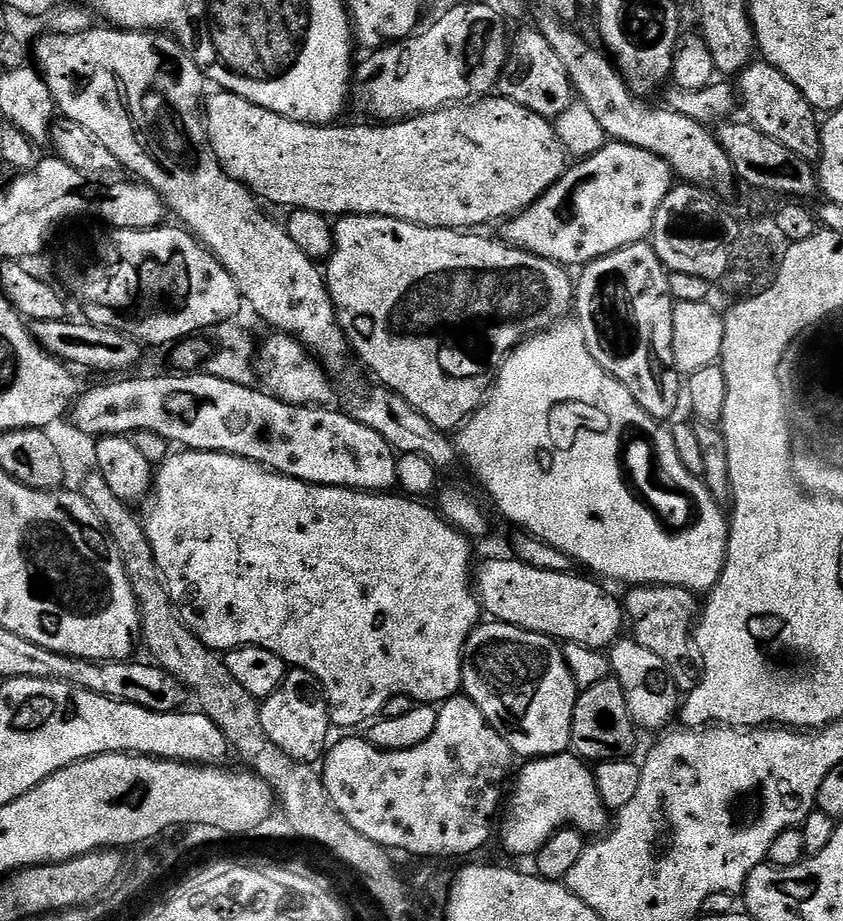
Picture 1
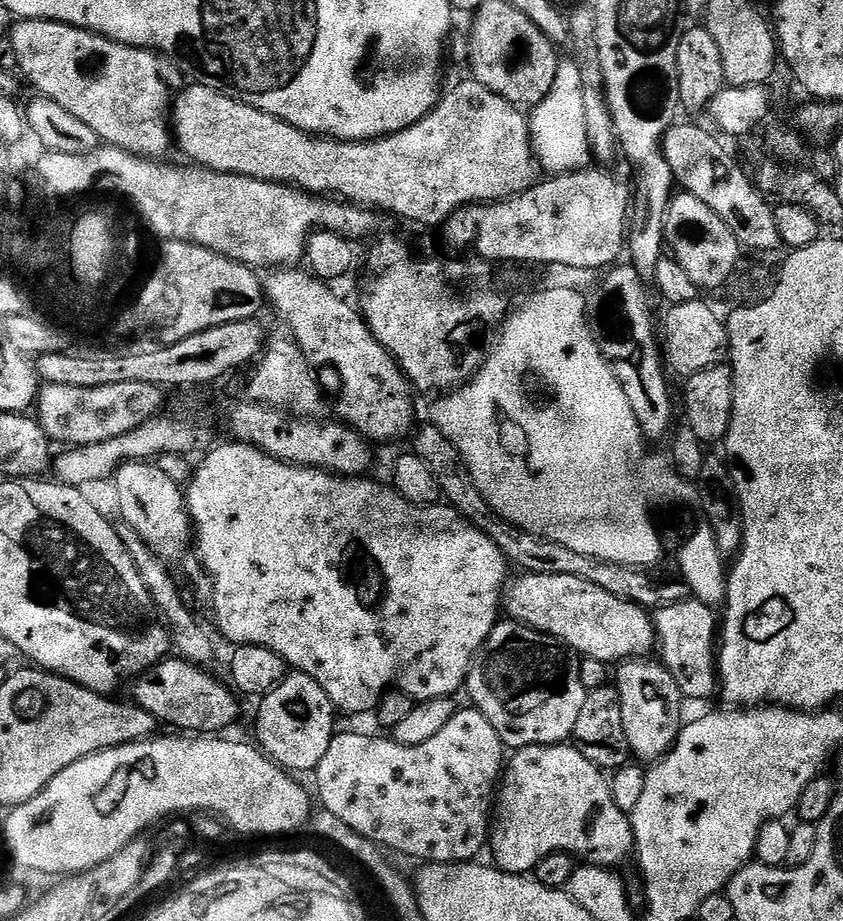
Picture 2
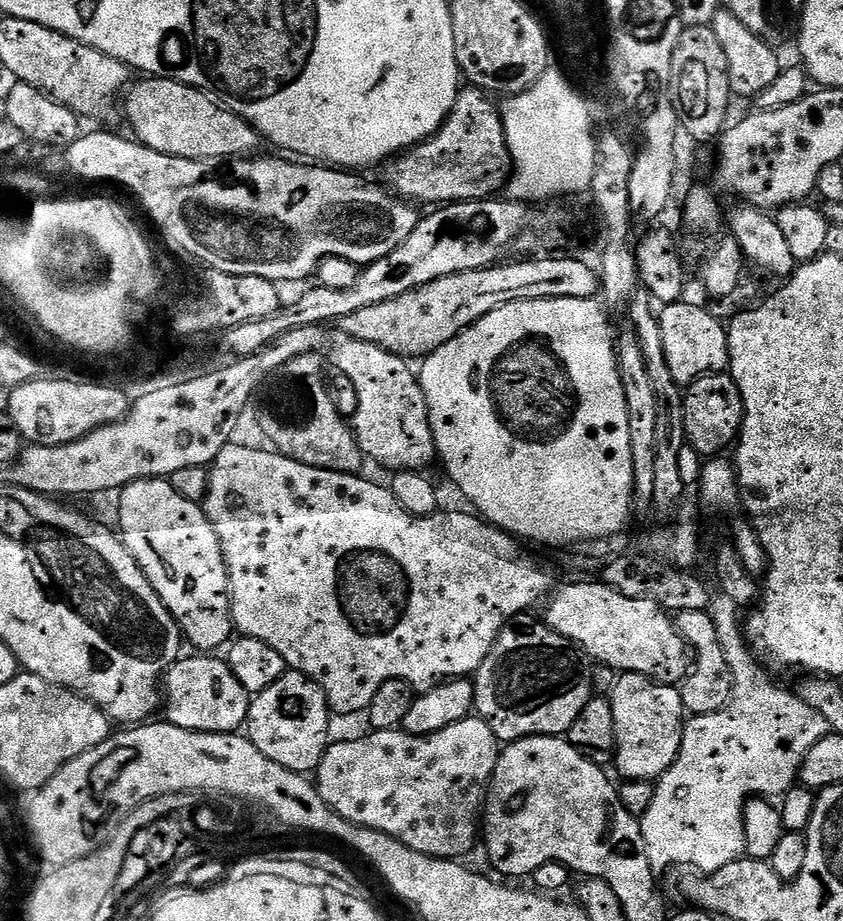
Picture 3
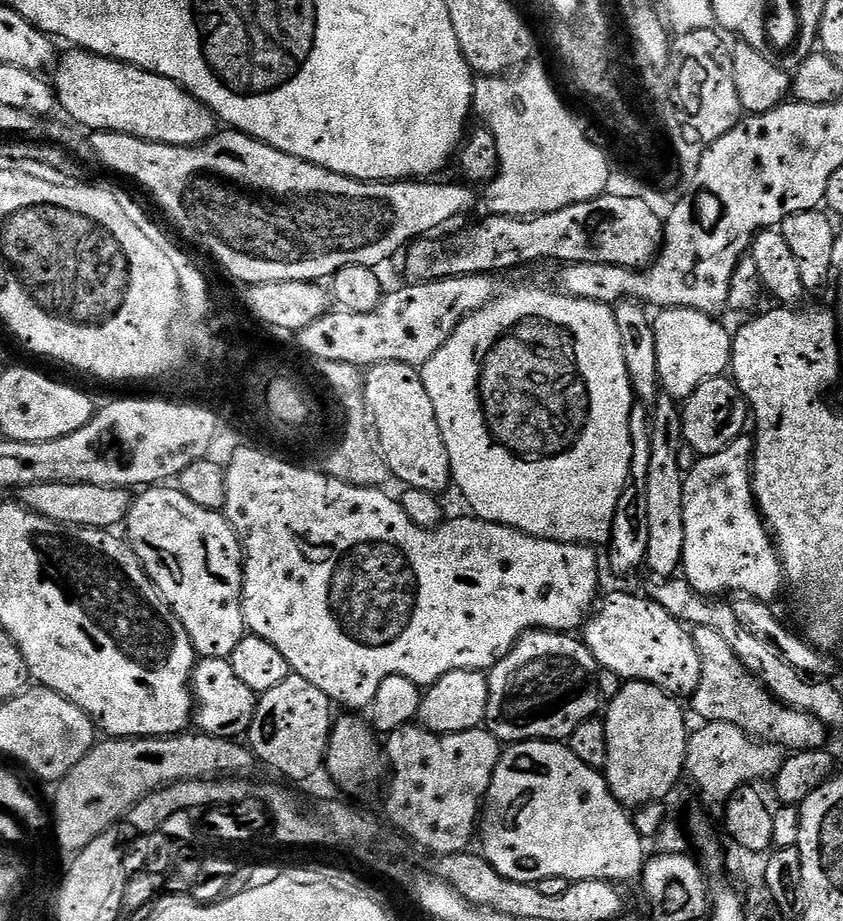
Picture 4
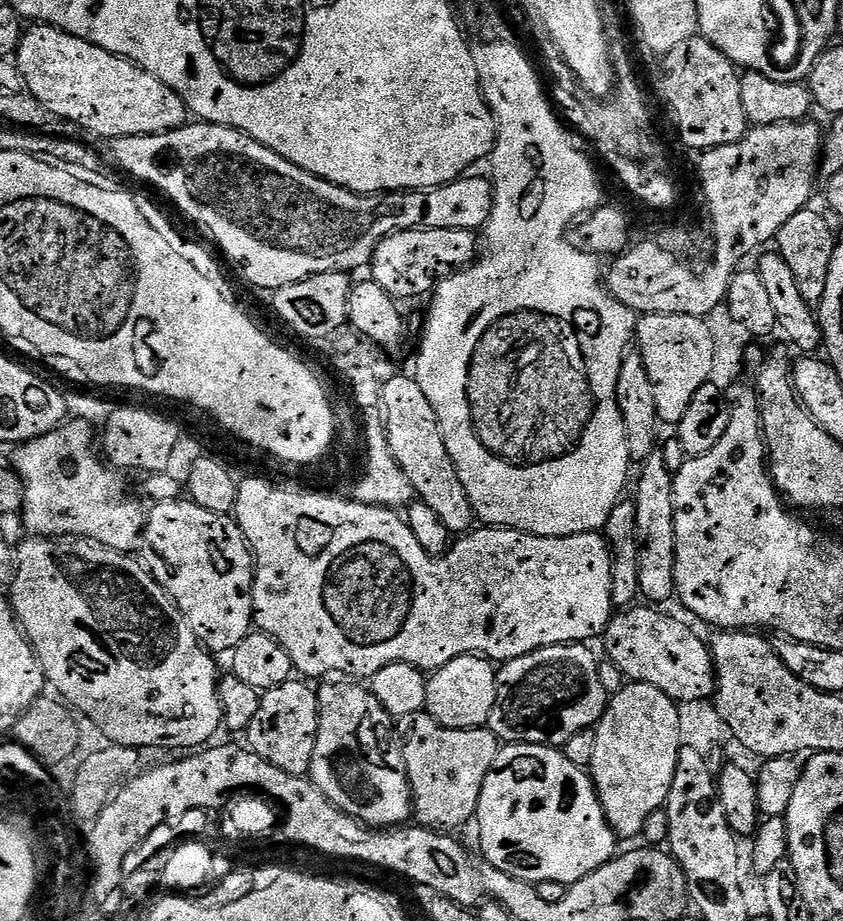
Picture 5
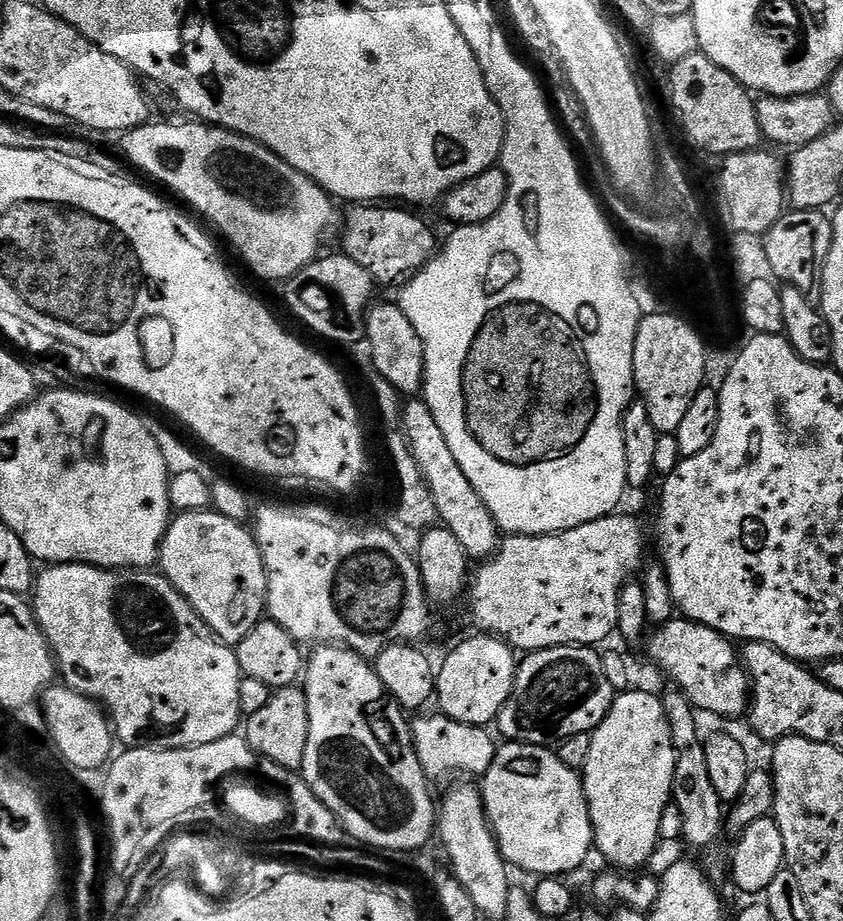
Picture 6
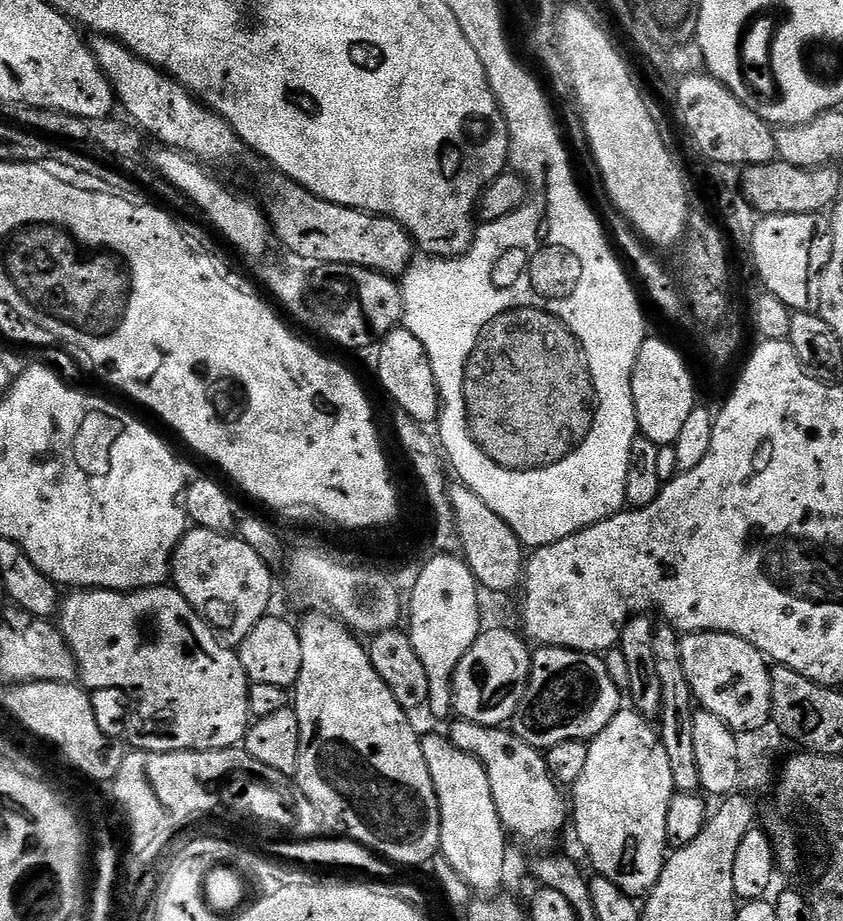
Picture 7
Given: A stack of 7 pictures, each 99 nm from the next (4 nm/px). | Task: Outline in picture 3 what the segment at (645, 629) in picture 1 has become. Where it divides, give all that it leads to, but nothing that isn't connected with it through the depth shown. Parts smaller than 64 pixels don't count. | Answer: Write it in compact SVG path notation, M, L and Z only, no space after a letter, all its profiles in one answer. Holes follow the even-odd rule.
M686 610L675 617L674 623L680 632L680 637L687 642L689 649L694 653L694 667L680 688L680 697L685 709L692 716L714 714L727 706L732 698L732 675L726 666L722 646L718 646L718 634L712 621L711 611Z

